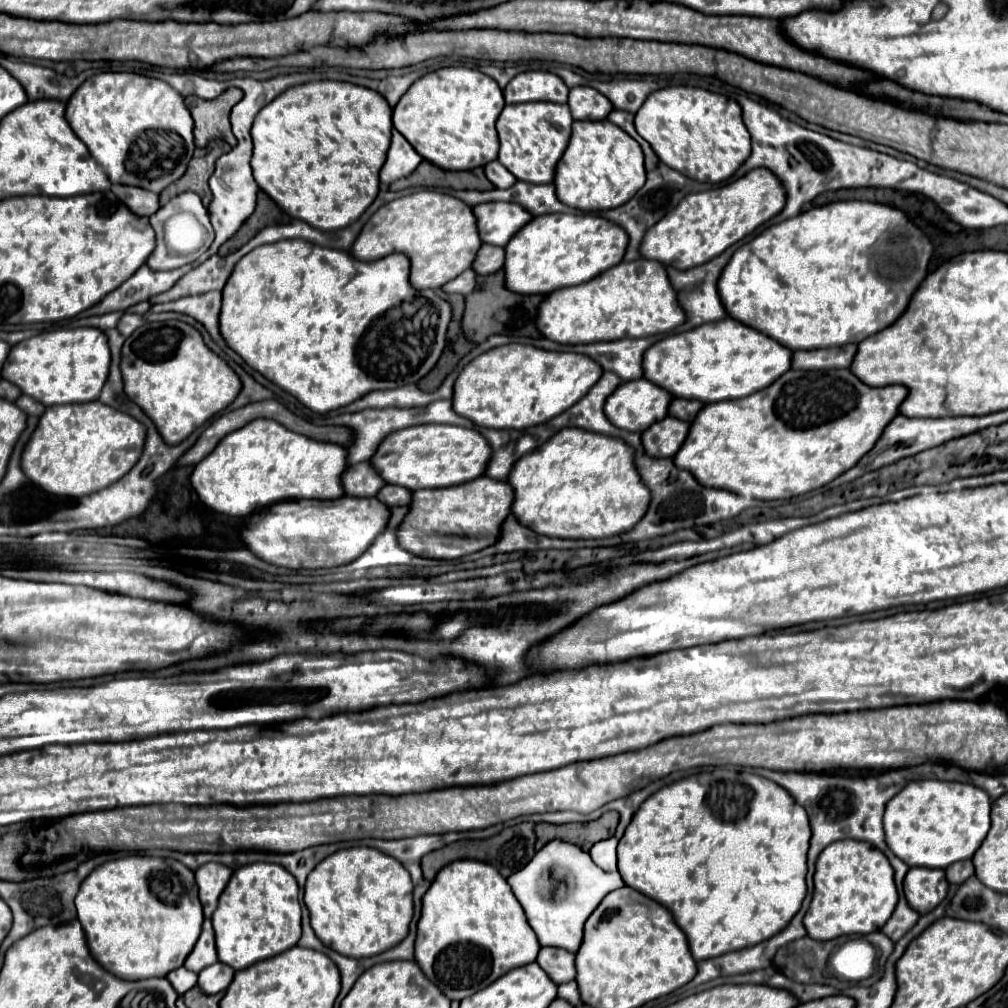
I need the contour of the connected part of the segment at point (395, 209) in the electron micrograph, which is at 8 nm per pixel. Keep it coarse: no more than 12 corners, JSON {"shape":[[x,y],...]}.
{"shape":[[422,190],[384,204],[350,252],[406,252],[412,286],[468,270],[482,240],[472,206]]}

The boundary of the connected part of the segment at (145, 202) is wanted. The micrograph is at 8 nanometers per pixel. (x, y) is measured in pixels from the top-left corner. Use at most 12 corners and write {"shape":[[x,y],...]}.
{"shape":[[112,184],[112,192],[138,216],[152,216],[158,194]]}

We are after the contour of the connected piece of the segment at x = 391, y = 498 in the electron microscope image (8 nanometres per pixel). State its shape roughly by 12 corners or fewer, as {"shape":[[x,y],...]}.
{"shape":[[386,484],[378,498],[392,506],[410,506],[412,490]]}

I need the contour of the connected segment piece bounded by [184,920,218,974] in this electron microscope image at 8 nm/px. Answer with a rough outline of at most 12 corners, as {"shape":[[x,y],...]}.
{"shape":[[204,920],[184,966],[198,974],[218,962],[214,930]]}

